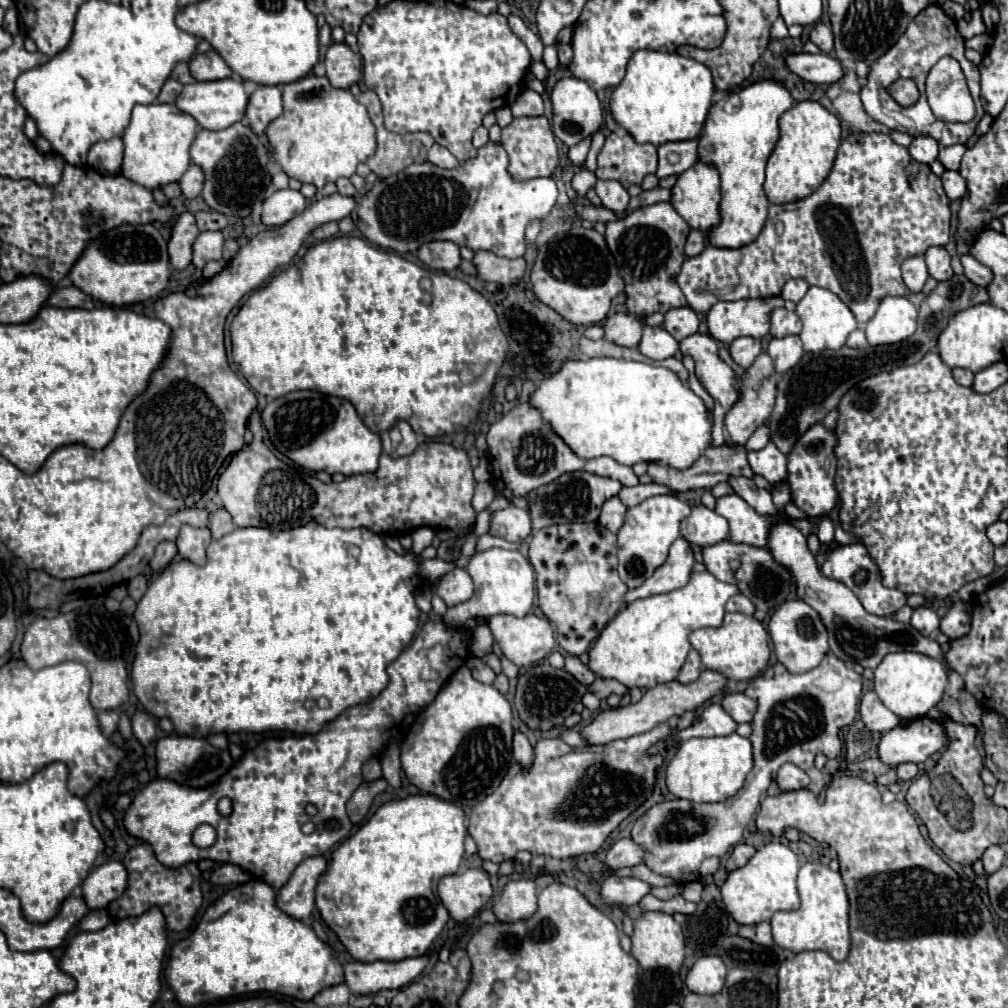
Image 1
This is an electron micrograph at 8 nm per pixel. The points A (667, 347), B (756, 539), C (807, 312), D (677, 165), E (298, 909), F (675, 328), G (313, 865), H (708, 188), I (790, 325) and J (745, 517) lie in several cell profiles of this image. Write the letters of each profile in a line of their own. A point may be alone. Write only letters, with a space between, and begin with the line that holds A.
A
B J
C
D
E G
F
H
I

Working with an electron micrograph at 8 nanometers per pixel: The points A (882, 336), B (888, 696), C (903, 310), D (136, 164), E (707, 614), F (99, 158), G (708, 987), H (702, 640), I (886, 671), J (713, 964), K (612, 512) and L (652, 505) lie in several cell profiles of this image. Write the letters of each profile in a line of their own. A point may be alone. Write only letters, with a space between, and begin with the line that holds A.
A C
B I
D
E
F
G J
H
K
L

